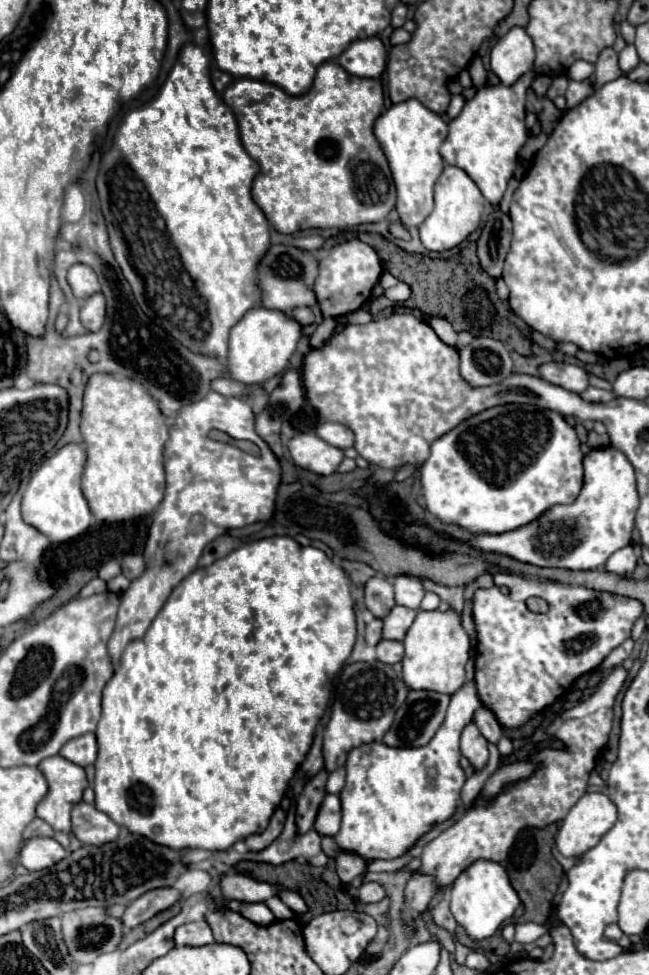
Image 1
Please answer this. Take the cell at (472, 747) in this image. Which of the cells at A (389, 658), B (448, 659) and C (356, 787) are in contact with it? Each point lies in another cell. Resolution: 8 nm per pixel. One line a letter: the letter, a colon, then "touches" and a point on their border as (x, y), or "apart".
A: apart
B: apart
C: touches (460, 736)

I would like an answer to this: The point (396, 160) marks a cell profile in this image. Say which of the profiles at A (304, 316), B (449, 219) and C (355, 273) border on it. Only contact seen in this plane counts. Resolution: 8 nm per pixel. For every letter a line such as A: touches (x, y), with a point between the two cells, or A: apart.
A: apart
B: touches (433, 195)
C: apart

